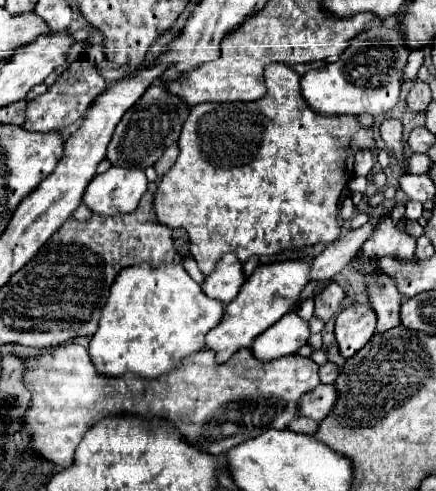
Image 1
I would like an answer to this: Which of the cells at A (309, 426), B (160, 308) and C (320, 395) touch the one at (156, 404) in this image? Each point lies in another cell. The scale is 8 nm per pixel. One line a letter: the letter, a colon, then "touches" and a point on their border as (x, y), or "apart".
A: touches (291, 420)
B: touches (133, 372)
C: touches (302, 396)

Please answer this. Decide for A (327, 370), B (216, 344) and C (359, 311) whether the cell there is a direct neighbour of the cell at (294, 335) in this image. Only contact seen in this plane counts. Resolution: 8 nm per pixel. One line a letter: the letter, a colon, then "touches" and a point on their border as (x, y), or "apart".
A: apart
B: touches (270, 327)
C: apart

